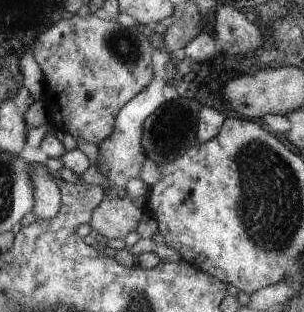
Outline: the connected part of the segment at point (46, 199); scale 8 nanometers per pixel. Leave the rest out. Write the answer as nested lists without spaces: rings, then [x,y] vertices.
[[[35,163],[33,178],[37,191],[37,202],[33,213],[38,219],[51,220],[60,213],[63,204],[61,187],[45,165]]]

